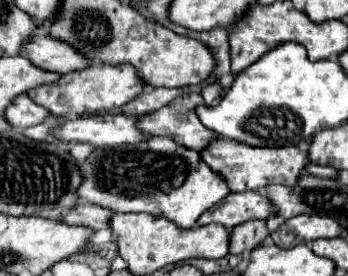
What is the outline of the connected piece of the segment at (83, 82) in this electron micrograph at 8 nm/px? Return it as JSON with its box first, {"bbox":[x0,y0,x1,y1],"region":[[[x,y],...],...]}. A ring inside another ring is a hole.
{"bbox":[28,64,146,116],"region":[[[92,64],[90,68],[86,68],[86,72],[70,72],[64,74],[56,84],[32,88],[28,96],[32,96],[32,100],[36,100],[40,106],[48,108],[54,116],[82,116],[100,110],[120,108],[130,100],[134,100],[144,90],[144,86],[146,84],[138,76],[136,68],[130,64],[122,64],[122,66]]]}

